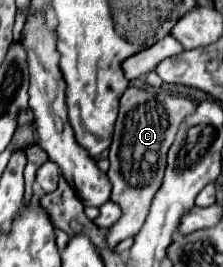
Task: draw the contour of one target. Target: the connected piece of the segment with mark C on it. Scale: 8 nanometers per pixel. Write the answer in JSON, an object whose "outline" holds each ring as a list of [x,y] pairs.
{"outline":[[[127,87],[121,97],[119,117],[115,125],[113,143],[109,149],[109,181],[113,185],[111,201],[119,203],[123,217],[109,229],[109,245],[117,245],[127,237],[135,237],[149,215],[151,199],[161,187],[163,173],[167,167],[167,151],[175,141],[179,123],[191,113],[195,113],[197,103],[183,95],[173,95],[165,91],[151,91],[151,87]]]}

